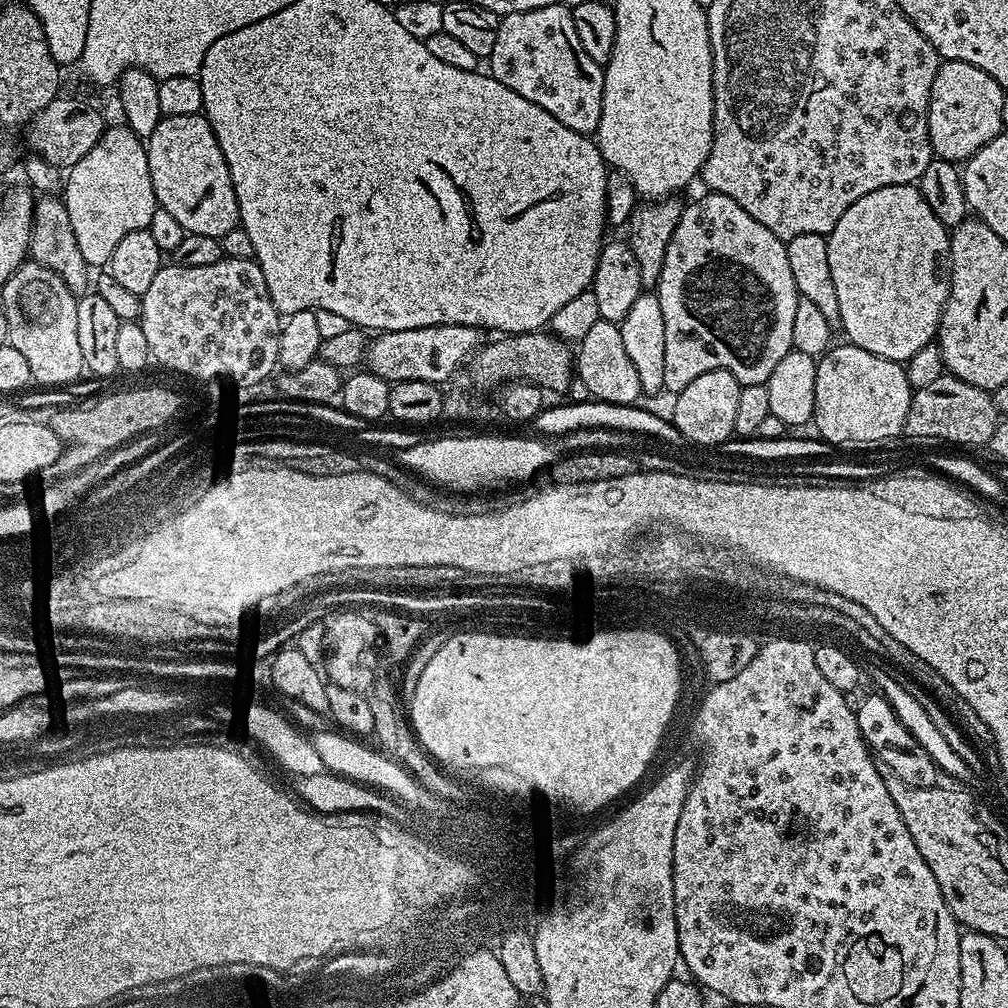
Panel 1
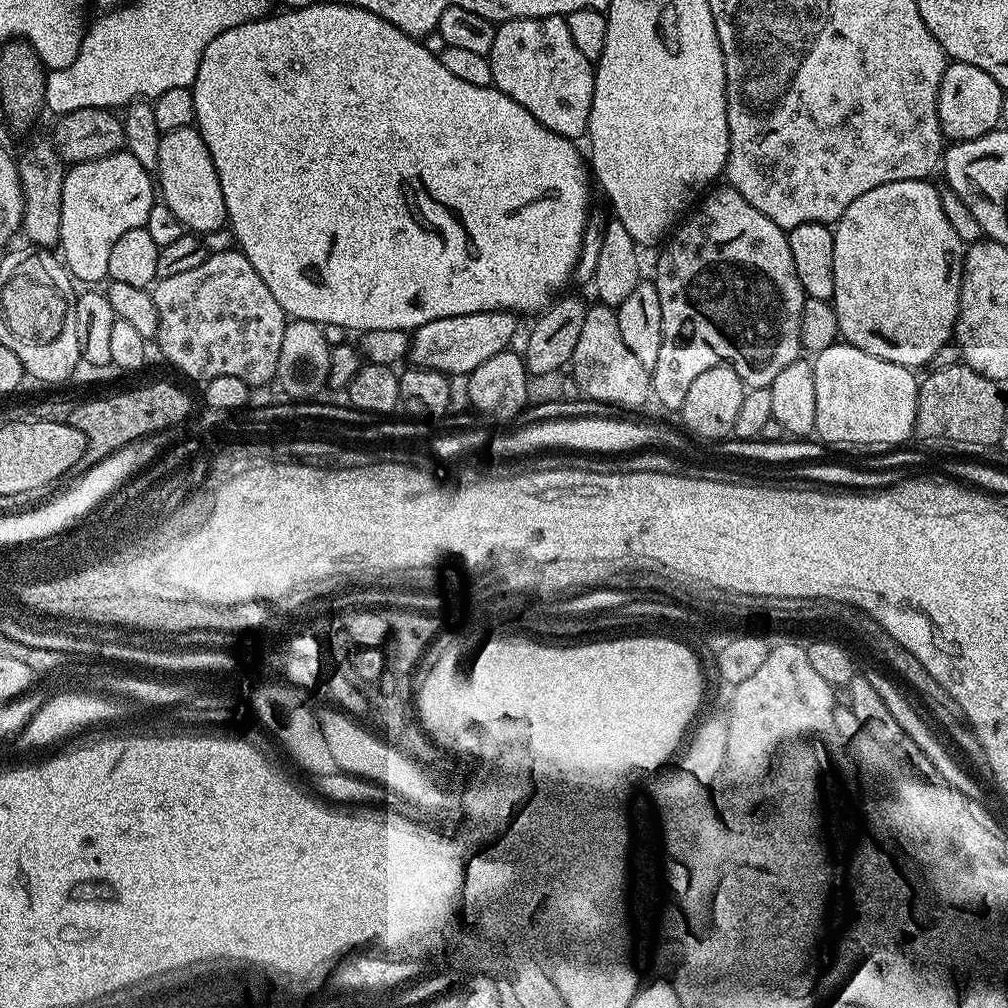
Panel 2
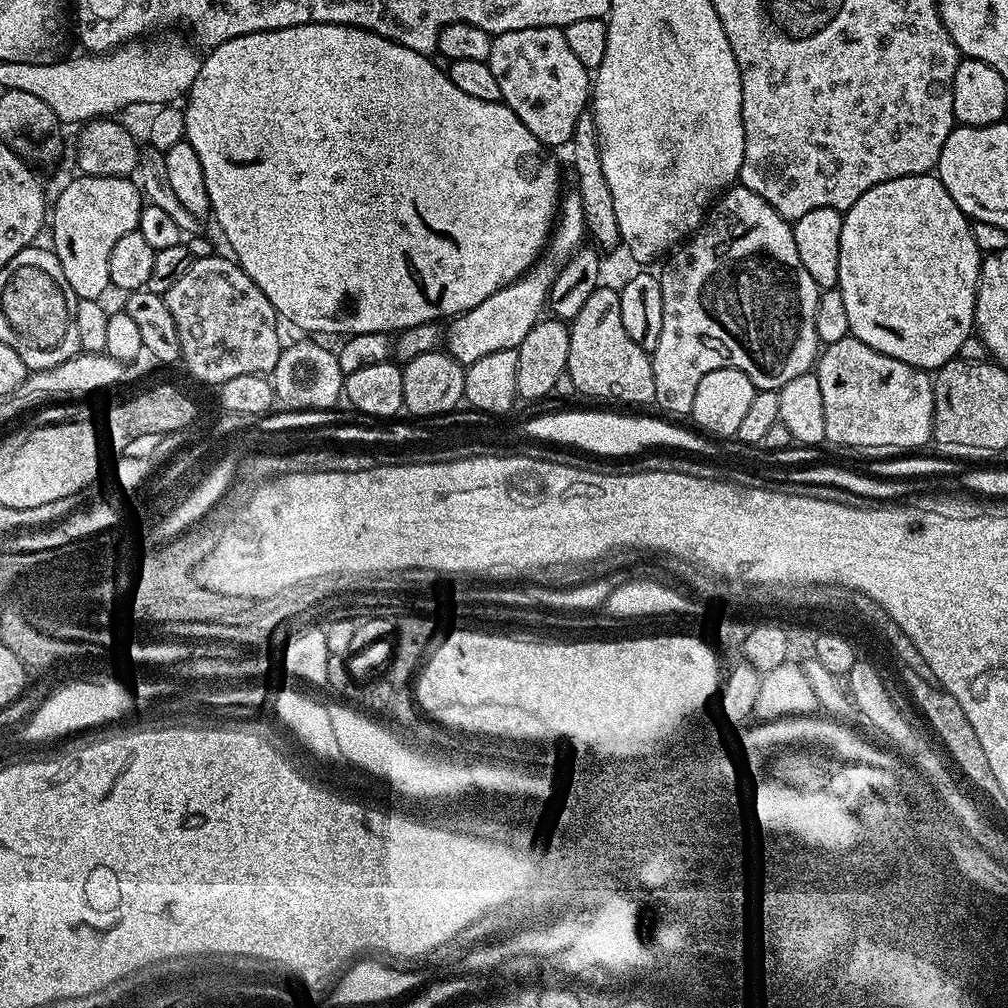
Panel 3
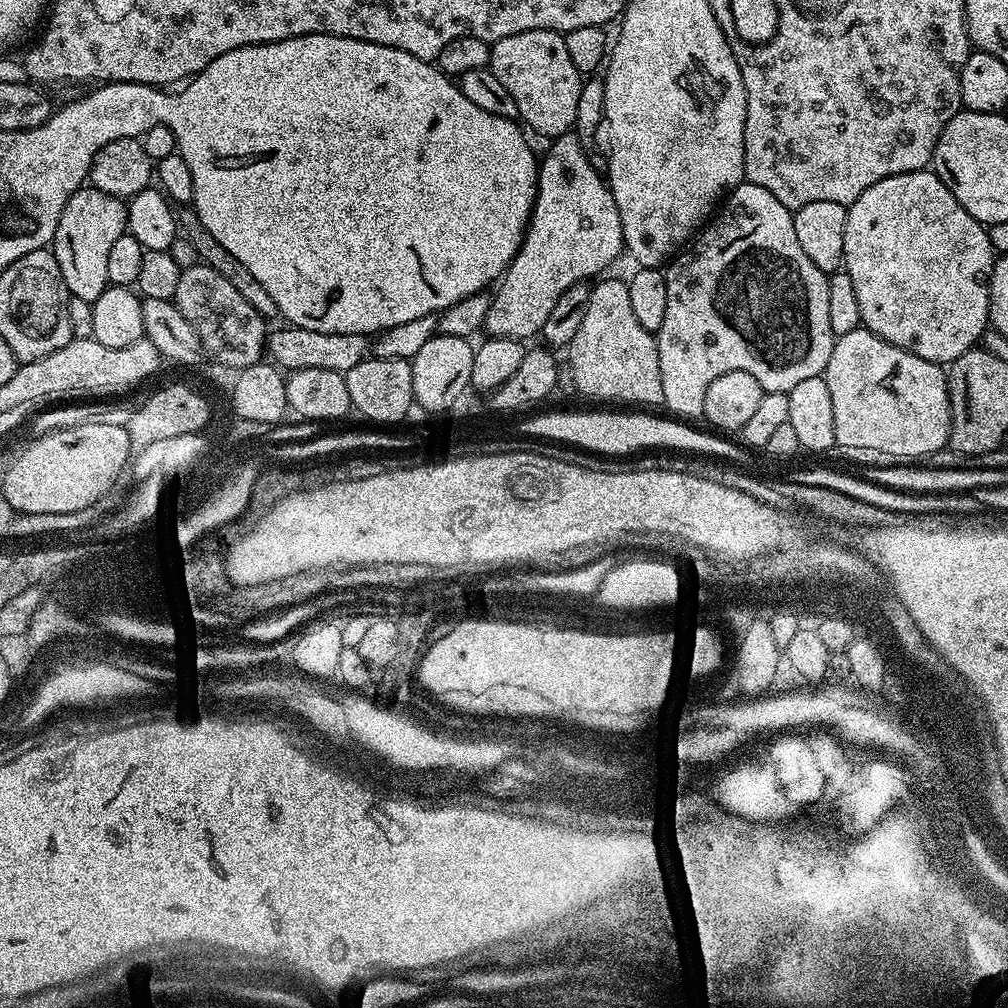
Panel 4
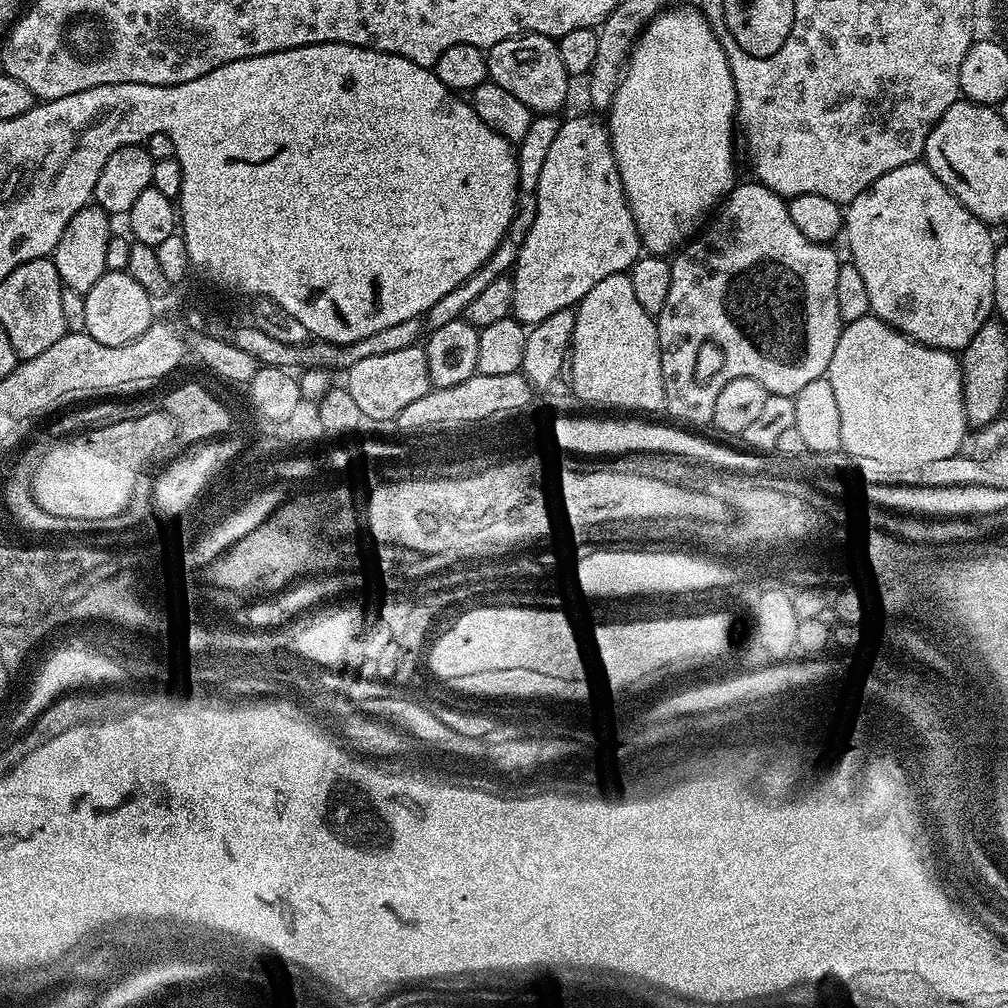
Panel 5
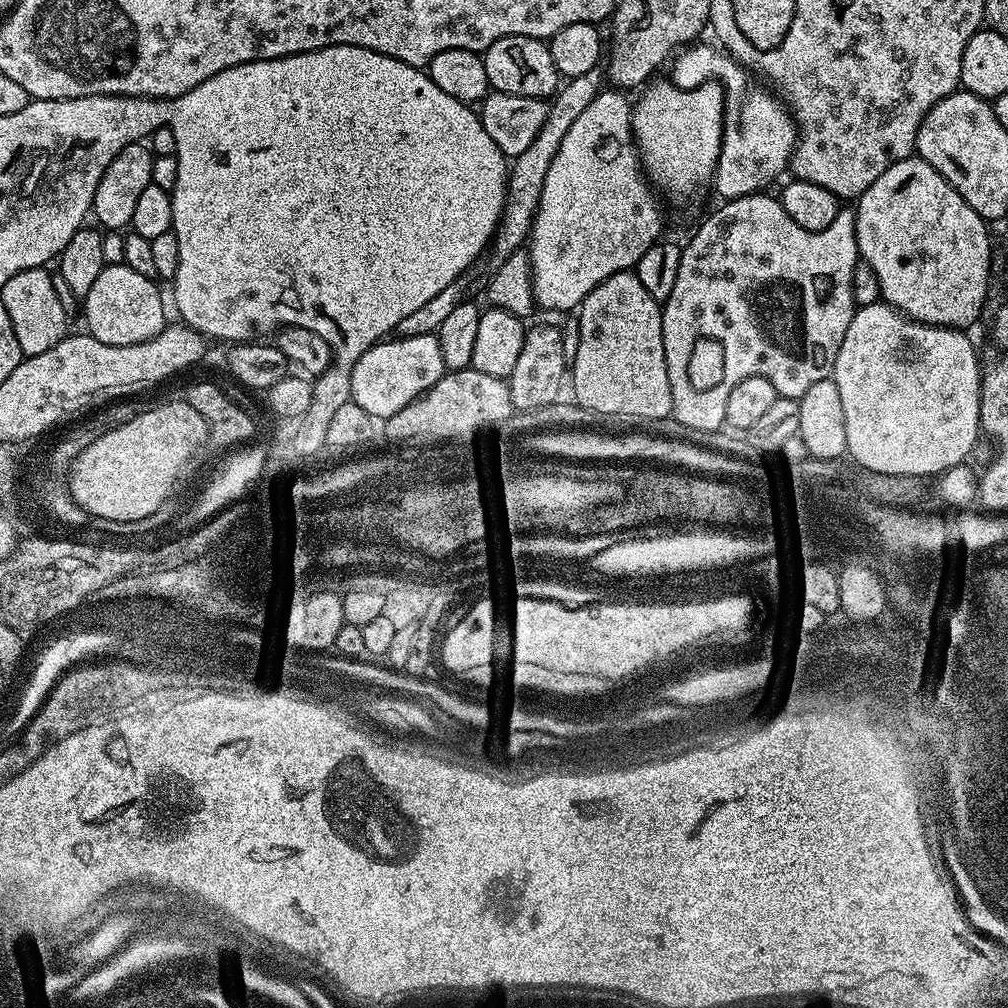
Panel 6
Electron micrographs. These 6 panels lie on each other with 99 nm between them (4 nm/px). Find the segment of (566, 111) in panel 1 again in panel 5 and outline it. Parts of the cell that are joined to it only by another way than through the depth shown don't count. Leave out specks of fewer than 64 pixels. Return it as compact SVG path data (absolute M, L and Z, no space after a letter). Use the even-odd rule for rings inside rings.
M533 32L512 36L508 40L498 42L492 48L487 49L488 74L491 80L502 90L510 90L518 102L526 102L526 106L536 114L556 114L561 110L564 99L568 96L568 83L570 77L566 66L562 66L562 54L559 43L551 36L539 36Z

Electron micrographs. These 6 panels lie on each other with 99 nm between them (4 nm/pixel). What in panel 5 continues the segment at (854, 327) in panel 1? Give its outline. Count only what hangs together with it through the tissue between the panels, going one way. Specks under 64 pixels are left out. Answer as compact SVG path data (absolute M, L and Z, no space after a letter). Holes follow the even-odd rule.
M917 162L898 166L898 170L890 170L890 174L882 174L878 182L874 182L858 198L854 198L846 206L844 212L843 235L848 235L848 252L850 263L858 266L858 271L862 274L866 290L870 297L871 315L877 316L882 322L886 322L892 328L897 328L904 336L909 336L911 340L918 344L925 344L931 348L941 348L947 352L959 353L982 330L984 323L990 319L994 312L994 254L997 245L992 244L992 236L989 225L985 221L979 220L966 205L954 195L938 177L928 168L927 164Z

